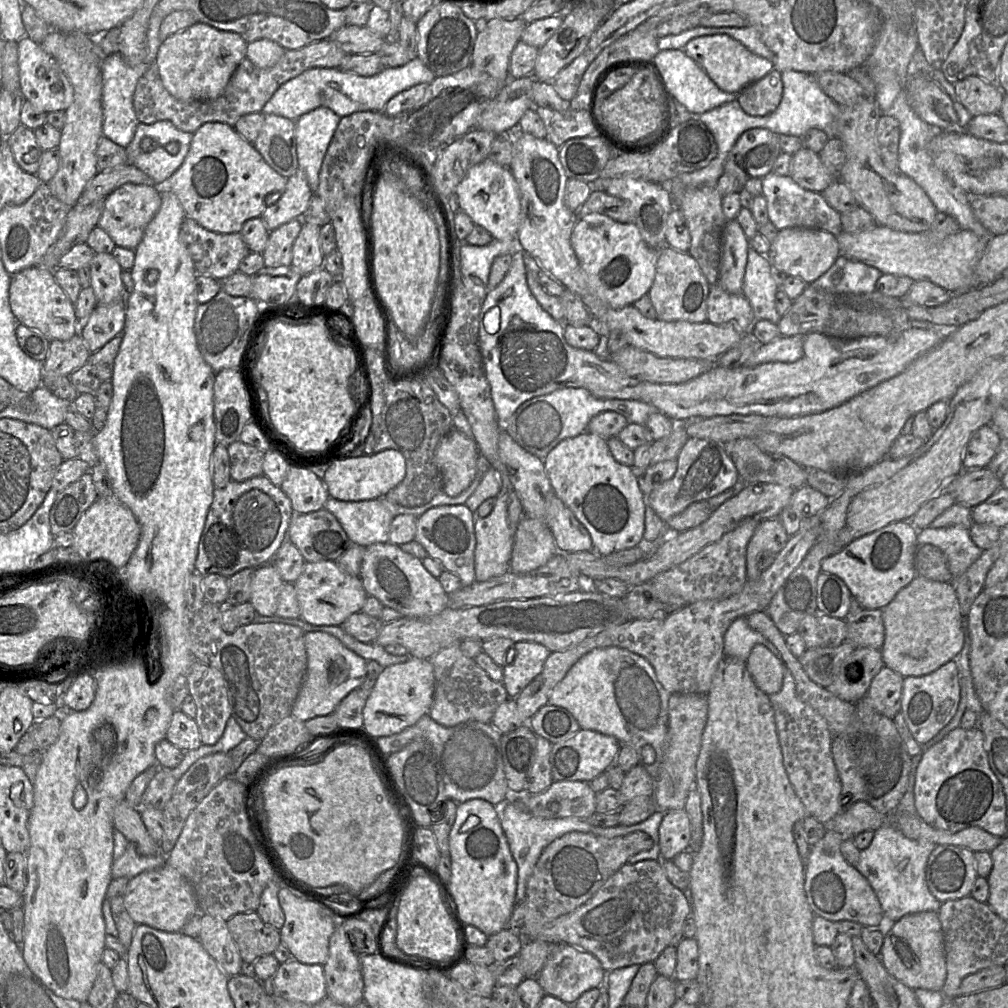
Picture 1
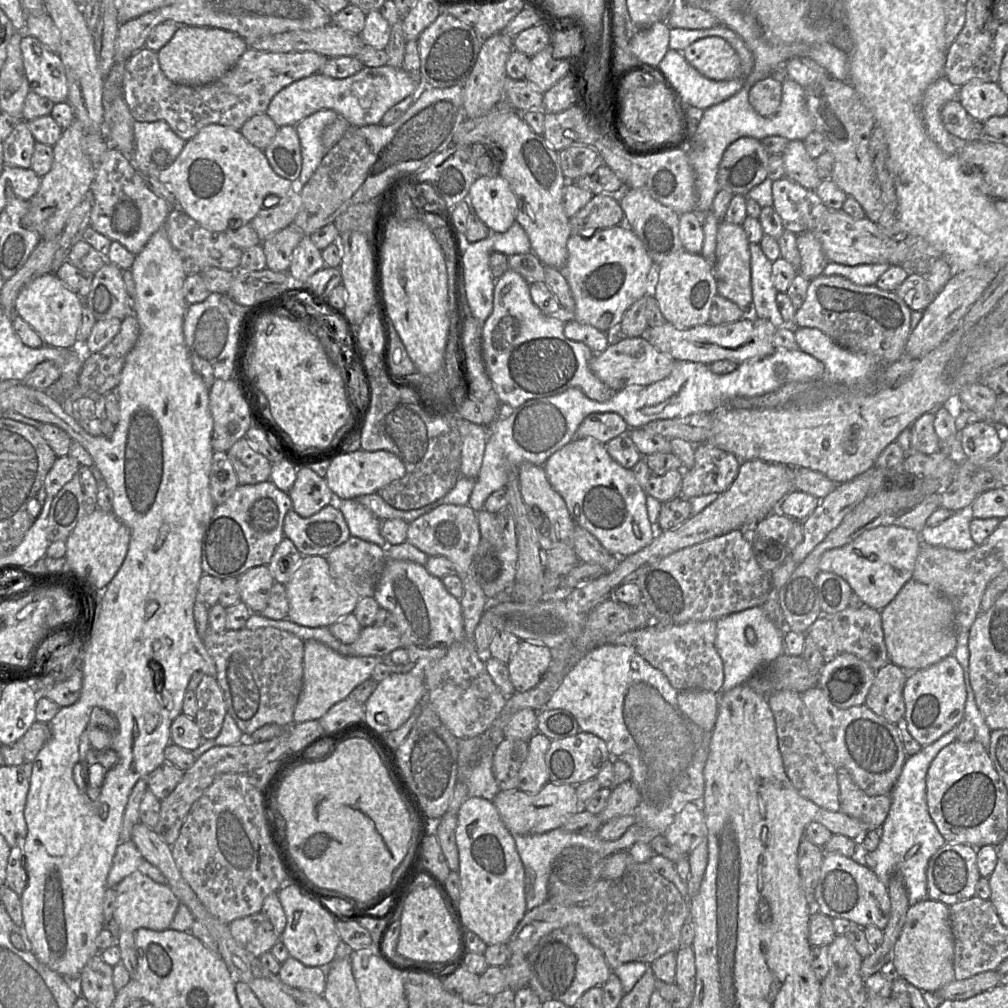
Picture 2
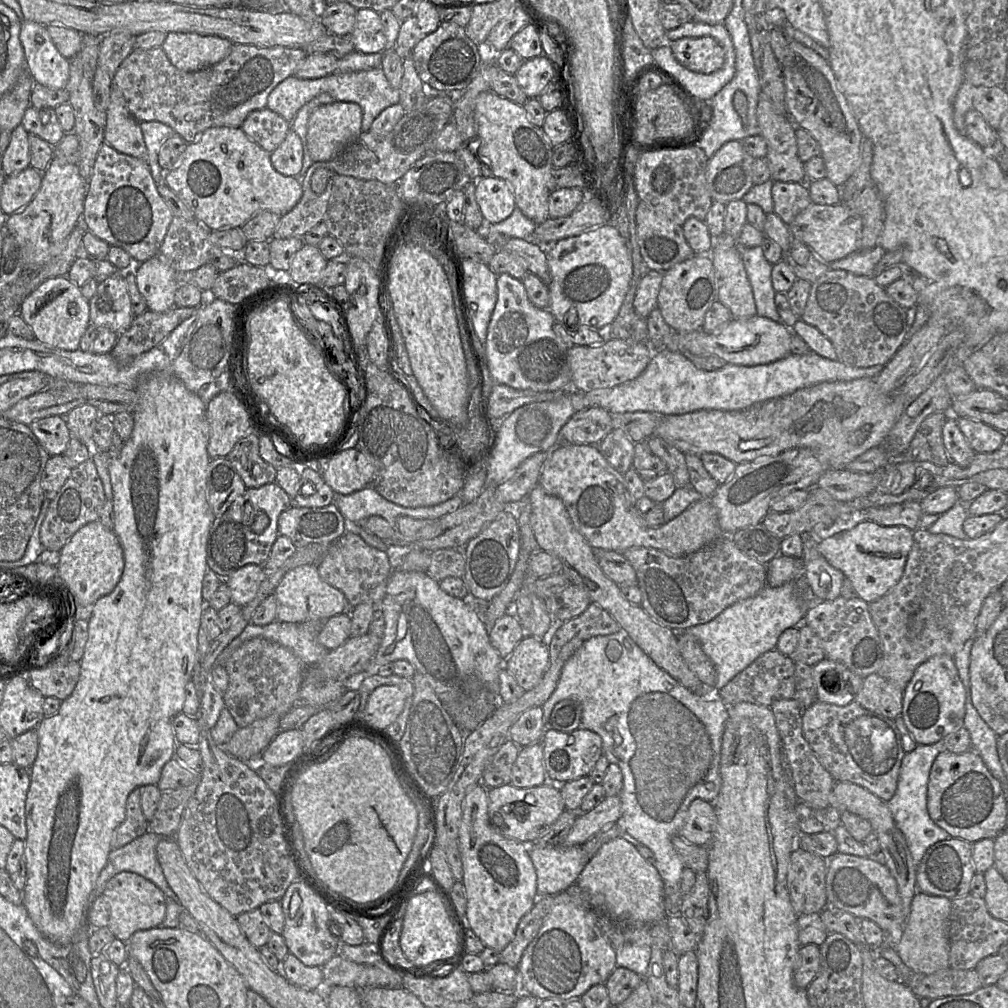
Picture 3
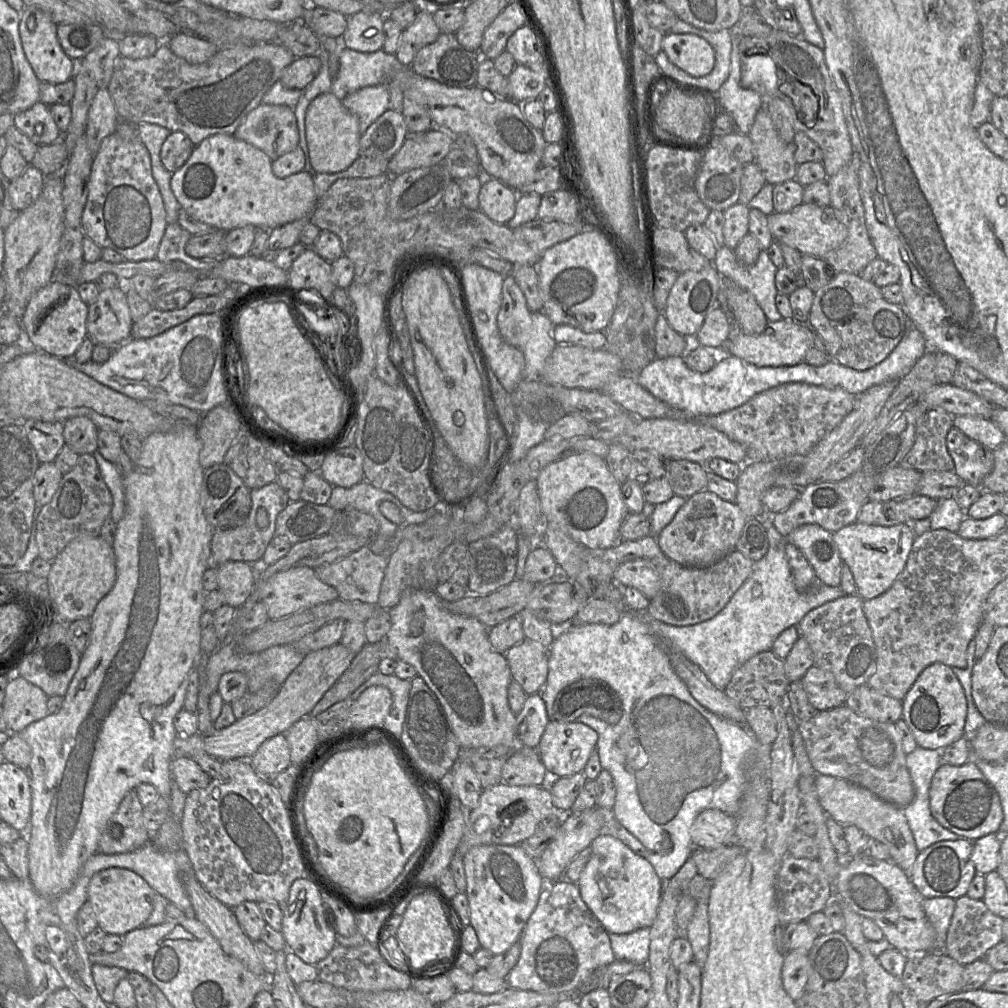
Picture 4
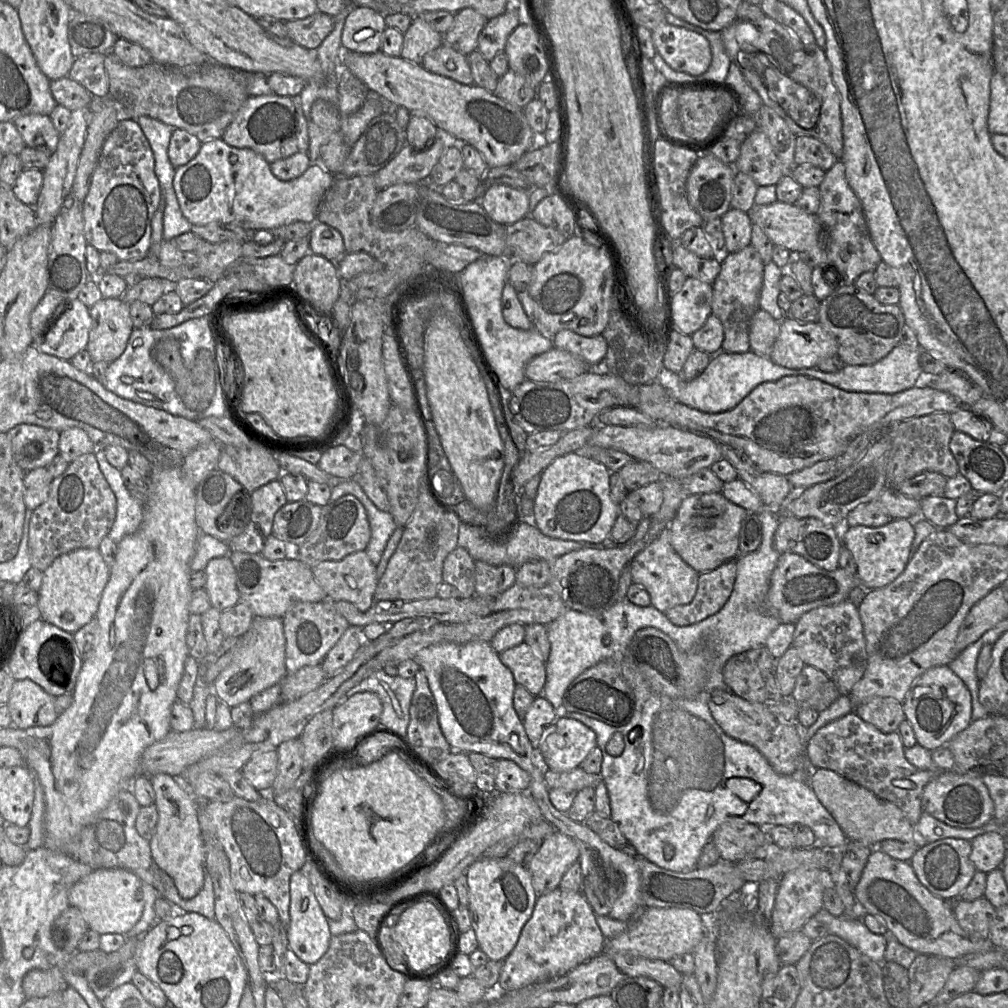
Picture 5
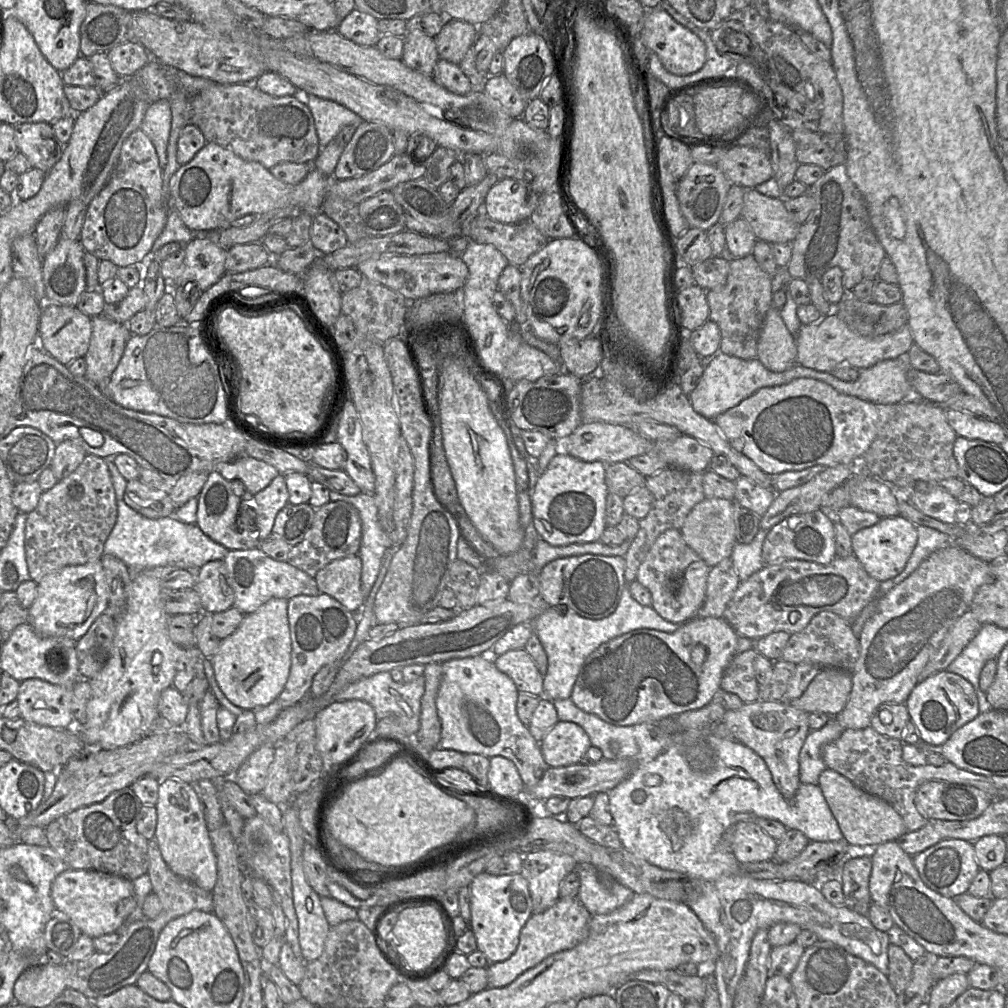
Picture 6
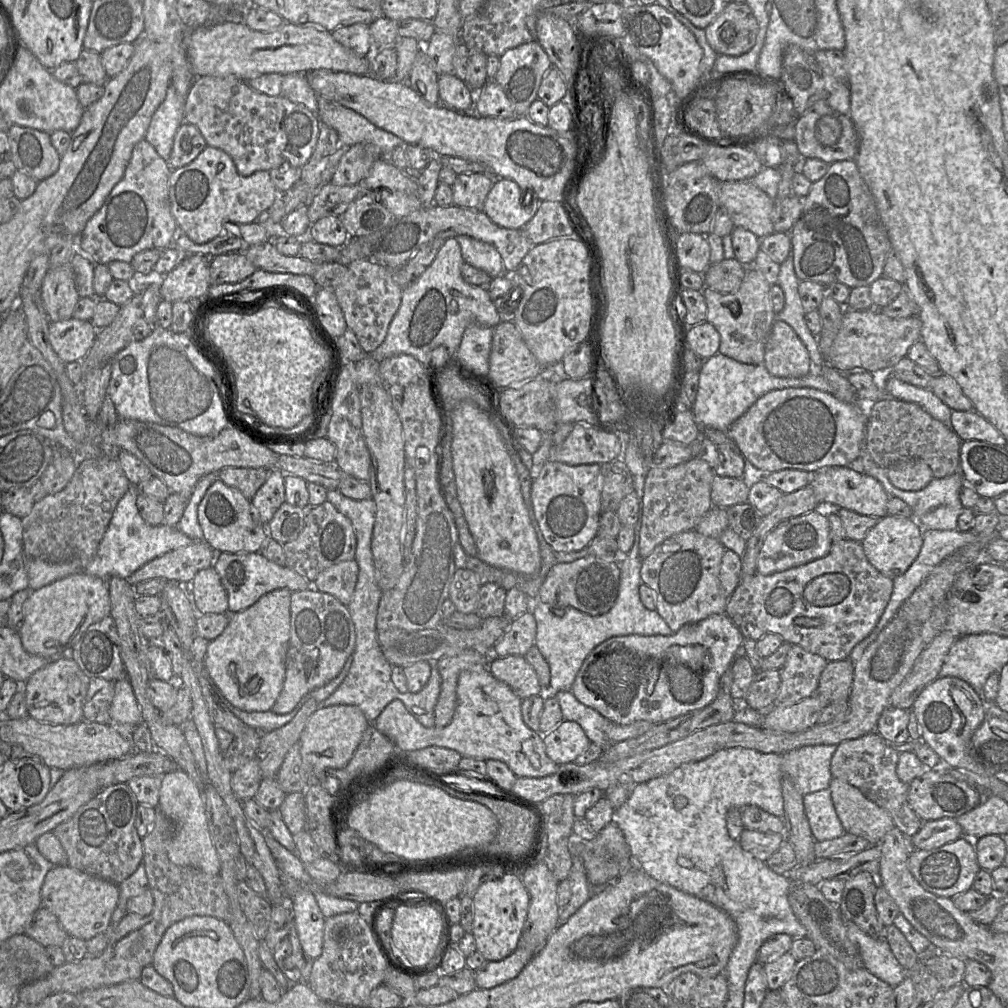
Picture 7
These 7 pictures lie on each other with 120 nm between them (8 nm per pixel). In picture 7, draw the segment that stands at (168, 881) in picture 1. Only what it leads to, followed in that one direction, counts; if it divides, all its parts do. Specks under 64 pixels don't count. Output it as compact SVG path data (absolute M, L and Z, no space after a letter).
M68 865L54 866L47 873L41 888L42 907L57 916L69 937L85 941L111 928L112 915L118 900L118 885Z

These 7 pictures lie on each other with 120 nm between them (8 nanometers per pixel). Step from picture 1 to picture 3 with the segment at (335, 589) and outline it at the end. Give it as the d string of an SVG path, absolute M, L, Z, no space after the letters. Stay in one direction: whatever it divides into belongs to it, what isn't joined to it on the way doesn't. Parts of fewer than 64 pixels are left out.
M303 565L288 571L273 594L277 603L277 621L289 623L324 623L327 619L349 609L344 594L323 581L318 567Z

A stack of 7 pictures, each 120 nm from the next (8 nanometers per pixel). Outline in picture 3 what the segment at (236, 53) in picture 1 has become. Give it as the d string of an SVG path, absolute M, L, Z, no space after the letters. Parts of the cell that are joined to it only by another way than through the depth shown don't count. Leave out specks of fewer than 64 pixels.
M171 32L161 47L177 69L193 72L225 59L233 45L219 36Z

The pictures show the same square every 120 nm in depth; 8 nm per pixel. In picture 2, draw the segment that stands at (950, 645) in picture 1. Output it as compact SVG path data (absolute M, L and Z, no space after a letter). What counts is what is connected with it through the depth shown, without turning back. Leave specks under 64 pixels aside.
M910 579L894 599L881 609L880 615L889 660L906 672L927 668L954 653L957 645L955 611L951 601L939 589Z

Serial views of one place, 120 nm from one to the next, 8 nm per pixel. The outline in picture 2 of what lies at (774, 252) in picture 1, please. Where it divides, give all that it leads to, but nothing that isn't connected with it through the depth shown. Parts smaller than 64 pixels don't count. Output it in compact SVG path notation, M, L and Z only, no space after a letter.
M811 231L797 235L797 248L801 261L798 273L807 279L813 279L822 274L827 263L820 241Z

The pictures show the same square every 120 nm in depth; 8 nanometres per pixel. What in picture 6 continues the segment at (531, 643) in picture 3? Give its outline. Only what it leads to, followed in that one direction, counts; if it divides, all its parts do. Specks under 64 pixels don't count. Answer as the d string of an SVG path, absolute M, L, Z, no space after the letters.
M524 648L499 655L494 664L499 671L512 679L519 692L545 697L544 675L539 671L536 663Z

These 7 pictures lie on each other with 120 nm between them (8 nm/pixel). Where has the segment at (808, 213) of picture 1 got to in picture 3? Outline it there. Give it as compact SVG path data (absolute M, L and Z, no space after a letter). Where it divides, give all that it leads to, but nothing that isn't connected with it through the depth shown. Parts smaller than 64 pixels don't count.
M774 181L771 192L773 212L786 225L789 225L802 210L812 203L807 182Z

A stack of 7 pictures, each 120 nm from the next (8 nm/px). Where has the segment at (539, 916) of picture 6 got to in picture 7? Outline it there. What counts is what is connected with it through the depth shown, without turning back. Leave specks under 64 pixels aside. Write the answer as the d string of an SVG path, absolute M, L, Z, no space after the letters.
M517 946L513 953L500 961L487 961L475 972L476 987L490 989L515 978L535 955Z

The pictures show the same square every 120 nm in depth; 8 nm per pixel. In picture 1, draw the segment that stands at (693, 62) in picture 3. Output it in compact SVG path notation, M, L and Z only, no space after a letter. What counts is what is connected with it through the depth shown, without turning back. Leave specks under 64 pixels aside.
M727 35L697 37L690 40L683 49L720 90L728 93L739 94L745 87L760 80L774 69L772 61L751 52Z

